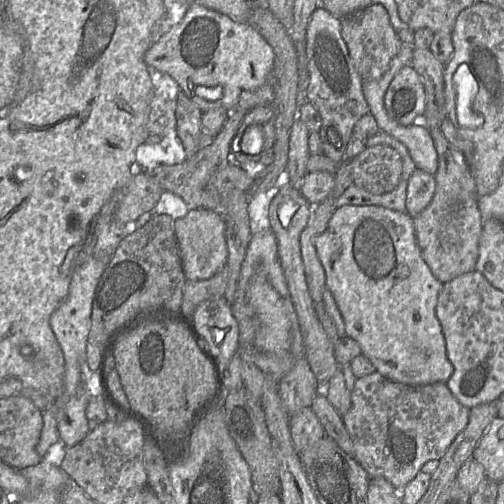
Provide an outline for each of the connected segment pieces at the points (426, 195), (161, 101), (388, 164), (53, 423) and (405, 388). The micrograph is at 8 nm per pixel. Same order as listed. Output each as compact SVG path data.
M419 168L411 174L408 180L406 211L414 219L433 199L436 188L435 176Z
M152 70L151 72L154 80L154 94L151 101L149 130L151 136L156 136L160 129L176 129L175 109L180 88L169 75Z
M377 145L366 147L350 161L352 183L372 194L393 191L400 182L402 160L391 147Z
M91 256L84 263L76 266L69 284L66 298L50 316L49 323L51 330L64 355L65 376L61 394L49 409L42 412L43 427L36 447L37 453L41 457L46 454L51 445L60 440L57 428L58 410L69 401L82 383L82 366L86 360L86 346L91 327L93 298L99 279L107 265L108 264L105 262Z
M377 371L356 379L351 408L342 416L353 444L353 458L369 477L383 477L397 491L407 485L430 460L441 459L455 438L466 427L470 409L463 406L444 383L410 386L393 382Z

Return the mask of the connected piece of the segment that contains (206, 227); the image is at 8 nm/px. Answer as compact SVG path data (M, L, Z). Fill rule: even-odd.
M190 209L186 216L173 221L183 271L188 281L206 280L221 270L228 258L223 216L209 209Z

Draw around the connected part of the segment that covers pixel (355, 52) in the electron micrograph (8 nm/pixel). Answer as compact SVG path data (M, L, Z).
M371 3L368 7L341 19L341 35L354 67L363 80L380 78L402 46L386 8L379 3Z

